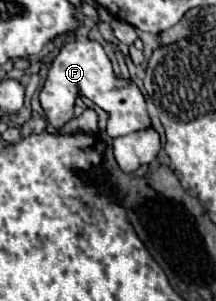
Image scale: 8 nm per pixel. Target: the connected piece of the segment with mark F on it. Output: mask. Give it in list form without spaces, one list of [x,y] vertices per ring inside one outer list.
[[[68,40],[58,56],[52,60],[46,82],[40,90],[40,104],[42,110],[50,122],[50,126],[60,128],[66,122],[70,122],[74,118],[74,102],[76,98],[88,98],[92,100],[96,106],[100,106],[104,112],[108,112],[108,136],[110,138],[118,138],[130,132],[138,132],[138,130],[148,130],[152,126],[150,116],[146,112],[146,102],[142,92],[138,90],[138,86],[132,80],[124,80],[118,78],[112,70],[112,62],[106,56],[104,48],[94,42],[94,40]]]

